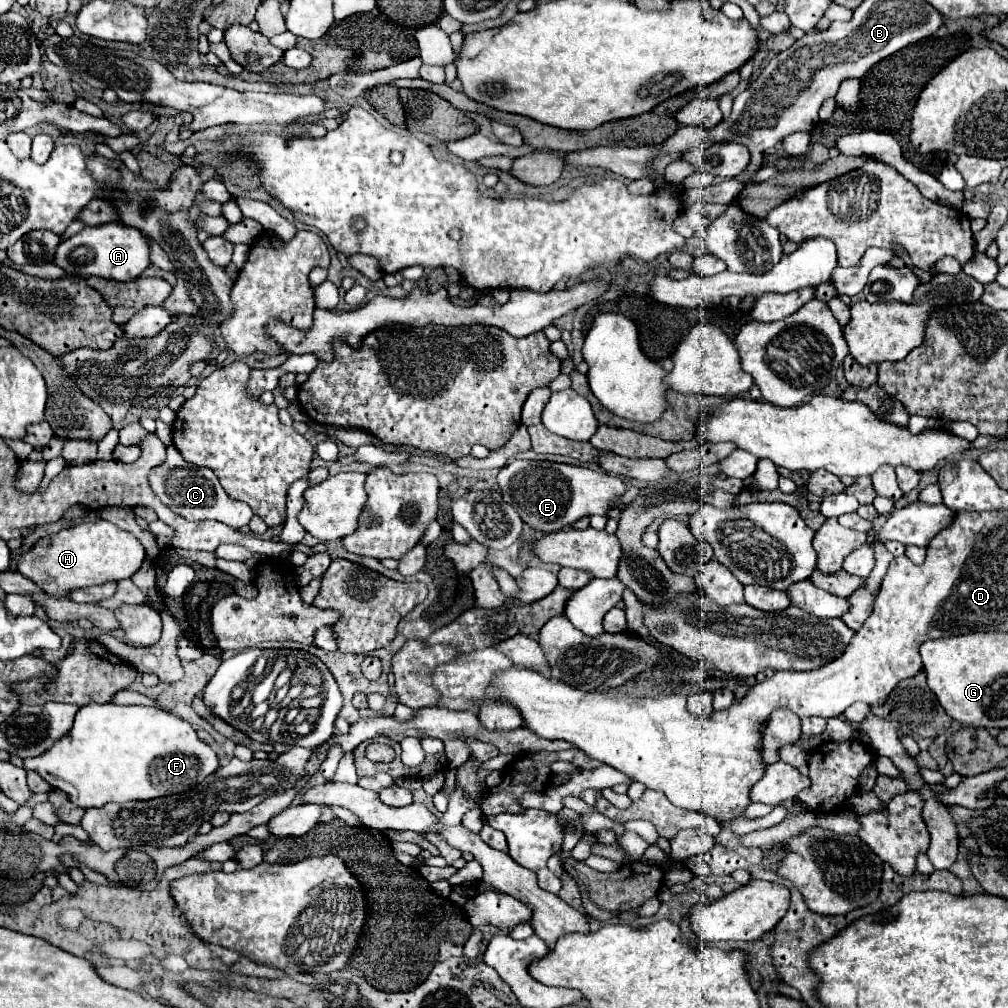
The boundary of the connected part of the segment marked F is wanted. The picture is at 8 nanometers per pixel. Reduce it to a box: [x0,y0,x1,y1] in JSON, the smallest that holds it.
[24,703,218,809]

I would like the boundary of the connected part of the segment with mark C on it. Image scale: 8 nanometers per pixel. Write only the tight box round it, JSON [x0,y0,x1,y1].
[148,447,252,529]

